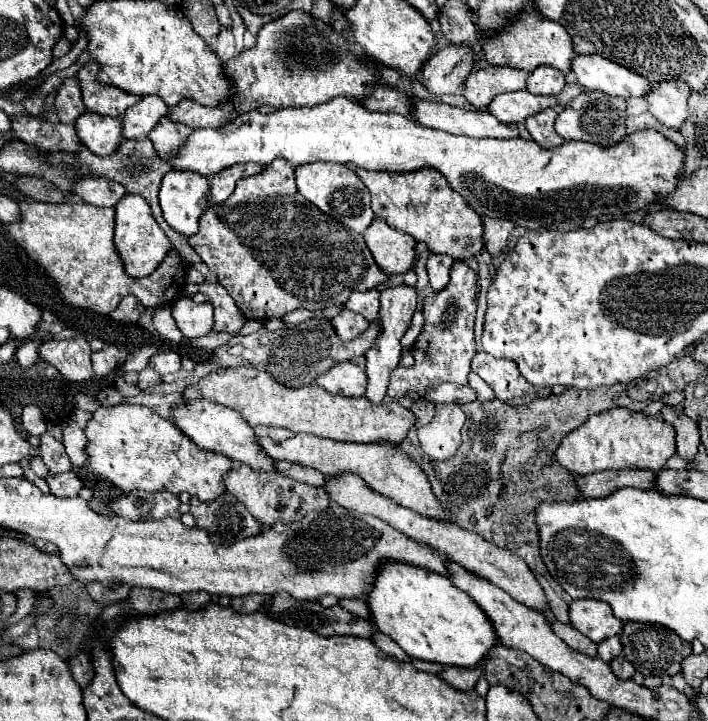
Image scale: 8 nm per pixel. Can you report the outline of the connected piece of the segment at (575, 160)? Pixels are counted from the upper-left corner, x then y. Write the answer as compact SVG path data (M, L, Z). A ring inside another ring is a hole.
M344 96L332 98L330 102L324 104L316 104L316 106L302 106L302 108L280 108L272 114L262 114L258 110L254 112L246 112L242 116L238 116L234 122L230 122L224 128L212 130L212 128L198 128L190 134L190 140L186 140L186 144L182 146L178 158L172 160L172 168L178 170L192 170L198 172L202 176L214 176L216 172L234 166L234 164L246 164L246 162L256 162L260 166L268 166L274 158L284 158L290 166L302 166L302 164L312 164L312 162L336 162L336 164L352 164L356 168L366 168L372 172L416 172L418 168L434 168L440 174L446 176L448 184L472 206L472 210L480 216L488 216L488 218L498 218L498 220L510 220L516 226L528 228L532 232L540 232L540 230L554 230L554 232L572 232L582 228L582 222L586 218L598 218L598 220L612 220L612 218L624 218L626 212L634 212L634 210L644 210L654 206L654 200L658 200L658 196L666 196L666 192L674 190L674 184L678 184L678 176L682 176L684 172L684 160L686 160L686 152L684 148L680 148L678 144L674 144L672 140L668 140L660 130L656 128L642 128L636 130L632 134L626 134L618 144L612 146L598 146L598 144L590 144L590 142L564 142L558 148L540 148L534 140L524 140L524 138L516 138L516 140L492 140L492 138L468 138L468 136L454 136L448 132L438 132L434 128L422 128L420 124L400 116L400 114L392 114L392 112L368 112L366 108L362 108L358 102L348 100Z

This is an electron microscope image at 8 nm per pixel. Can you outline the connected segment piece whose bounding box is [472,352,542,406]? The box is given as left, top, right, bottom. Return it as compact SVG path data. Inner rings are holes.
M478 352L472 360L472 372L476 372L500 398L512 406L528 404L542 396L542 390L526 382L512 360L494 358L486 352Z

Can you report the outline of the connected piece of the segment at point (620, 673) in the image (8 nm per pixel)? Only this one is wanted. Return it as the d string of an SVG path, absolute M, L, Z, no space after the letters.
M618 656L618 660L612 660L610 666L612 666L612 672L614 672L618 678L622 678L622 680L632 678L634 672L636 672L636 668L634 668L626 658L622 658L622 656Z

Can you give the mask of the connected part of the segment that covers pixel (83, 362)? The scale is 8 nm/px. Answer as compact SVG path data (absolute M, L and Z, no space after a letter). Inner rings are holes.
M84 336L66 338L66 340L50 340L40 344L38 356L52 364L60 376L70 384L86 384L92 380L94 370L90 364L90 344Z

